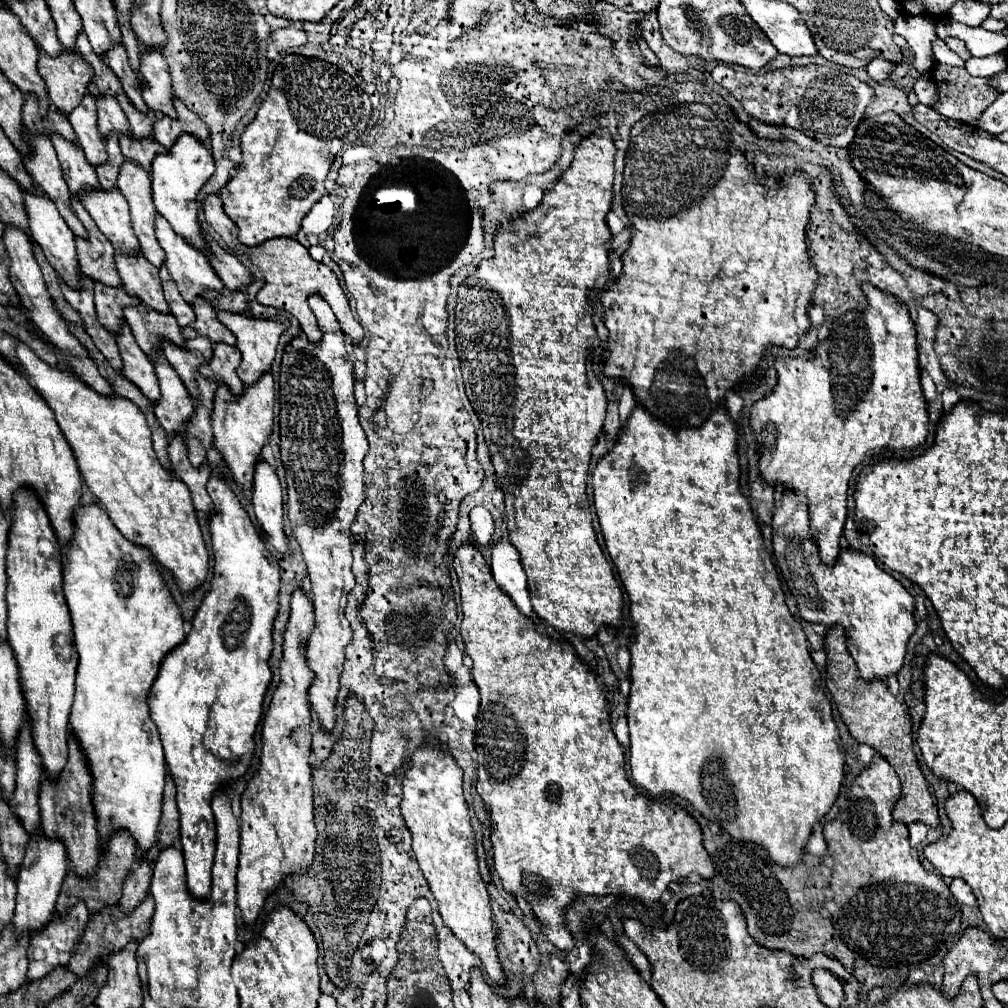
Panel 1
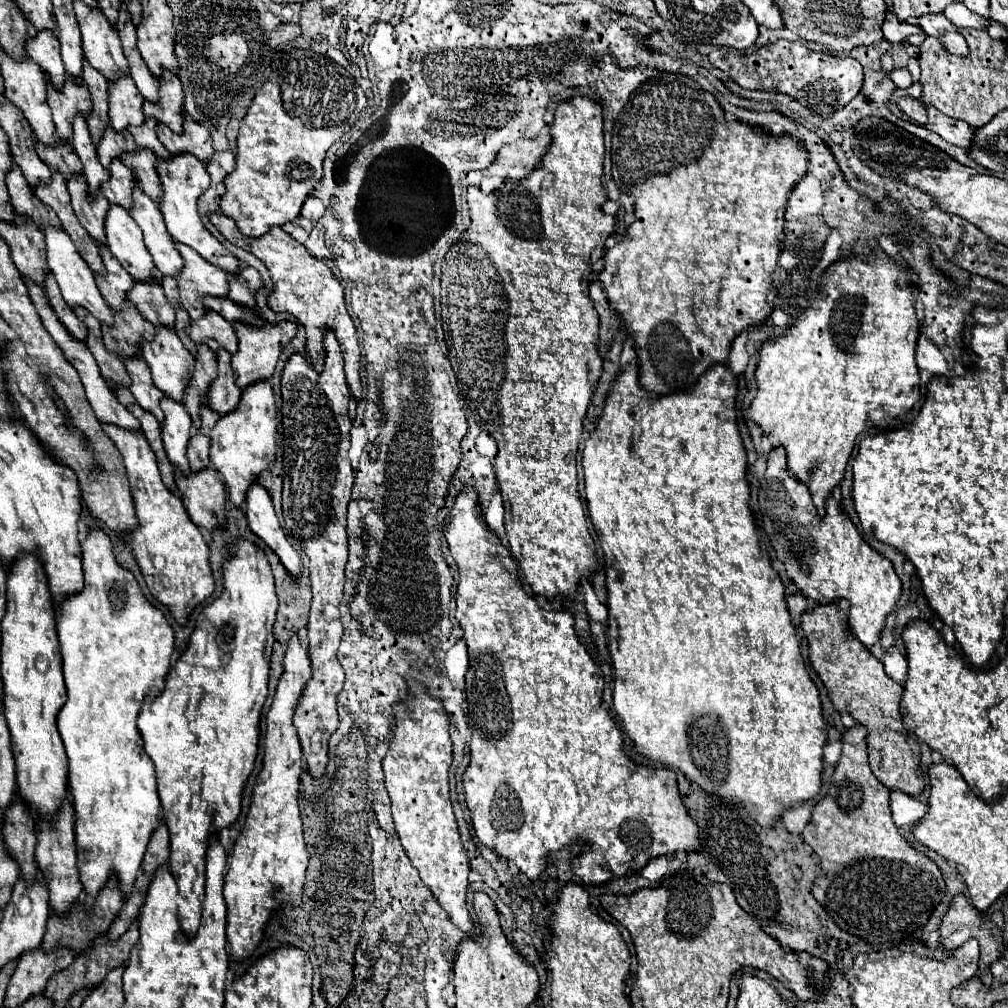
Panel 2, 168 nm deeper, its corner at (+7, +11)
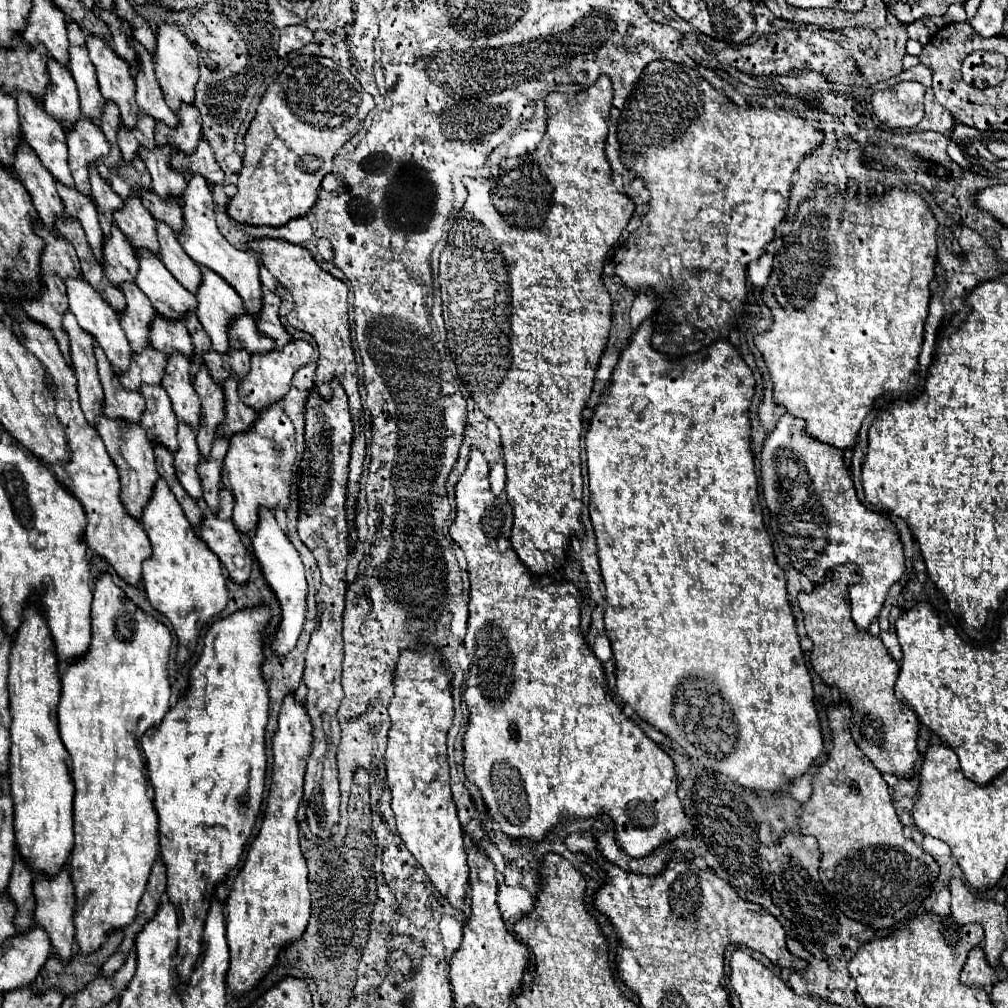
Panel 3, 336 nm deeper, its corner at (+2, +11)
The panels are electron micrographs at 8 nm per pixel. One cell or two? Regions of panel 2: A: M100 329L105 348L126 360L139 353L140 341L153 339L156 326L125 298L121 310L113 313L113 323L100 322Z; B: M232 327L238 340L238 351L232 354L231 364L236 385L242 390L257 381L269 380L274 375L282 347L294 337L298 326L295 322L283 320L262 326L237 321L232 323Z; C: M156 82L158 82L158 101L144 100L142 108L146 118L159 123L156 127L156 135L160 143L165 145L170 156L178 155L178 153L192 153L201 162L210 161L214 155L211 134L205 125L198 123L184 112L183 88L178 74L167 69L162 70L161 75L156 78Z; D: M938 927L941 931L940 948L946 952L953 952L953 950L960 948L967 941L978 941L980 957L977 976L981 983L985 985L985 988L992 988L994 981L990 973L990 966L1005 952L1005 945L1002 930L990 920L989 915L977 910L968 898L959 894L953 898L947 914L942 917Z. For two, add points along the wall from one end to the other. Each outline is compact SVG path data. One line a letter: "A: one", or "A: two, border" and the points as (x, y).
A: one
B: one
C: two, border (184, 112), (181, 115), (182, 128), (179, 132), (172, 130), (166, 124), (159, 123)
D: one

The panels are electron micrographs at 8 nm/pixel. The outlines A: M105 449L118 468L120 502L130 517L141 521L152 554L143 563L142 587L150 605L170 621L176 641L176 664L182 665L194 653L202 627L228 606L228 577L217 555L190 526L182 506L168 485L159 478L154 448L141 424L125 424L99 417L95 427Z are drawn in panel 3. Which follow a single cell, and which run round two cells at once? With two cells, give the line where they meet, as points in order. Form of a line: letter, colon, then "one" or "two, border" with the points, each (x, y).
A: two, border (158, 477), (153, 486), (151, 496), (141, 512), (141, 520)

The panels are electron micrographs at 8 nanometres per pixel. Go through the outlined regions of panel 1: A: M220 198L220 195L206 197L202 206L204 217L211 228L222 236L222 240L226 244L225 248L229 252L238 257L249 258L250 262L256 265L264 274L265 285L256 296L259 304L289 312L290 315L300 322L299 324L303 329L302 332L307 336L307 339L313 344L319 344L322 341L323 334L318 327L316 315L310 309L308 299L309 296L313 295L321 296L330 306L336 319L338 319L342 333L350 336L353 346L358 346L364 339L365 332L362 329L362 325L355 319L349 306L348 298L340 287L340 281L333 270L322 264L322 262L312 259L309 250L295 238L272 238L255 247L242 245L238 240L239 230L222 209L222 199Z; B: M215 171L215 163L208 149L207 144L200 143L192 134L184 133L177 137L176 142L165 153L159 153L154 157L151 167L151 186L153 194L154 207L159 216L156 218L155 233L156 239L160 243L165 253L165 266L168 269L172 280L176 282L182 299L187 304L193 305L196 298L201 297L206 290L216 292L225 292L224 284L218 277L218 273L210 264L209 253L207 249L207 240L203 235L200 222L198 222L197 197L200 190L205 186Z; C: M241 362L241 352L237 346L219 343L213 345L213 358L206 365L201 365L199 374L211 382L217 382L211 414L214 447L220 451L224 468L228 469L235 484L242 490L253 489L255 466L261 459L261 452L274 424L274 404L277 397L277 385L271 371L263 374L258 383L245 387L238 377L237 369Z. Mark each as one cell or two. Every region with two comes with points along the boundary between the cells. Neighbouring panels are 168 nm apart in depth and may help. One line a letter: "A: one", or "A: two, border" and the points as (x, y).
A: one
B: two, border (159, 215), (181, 237), (208, 257)
C: two, border (218, 383), (222, 383), (233, 395), (237, 396), (241, 394), (245, 387)

